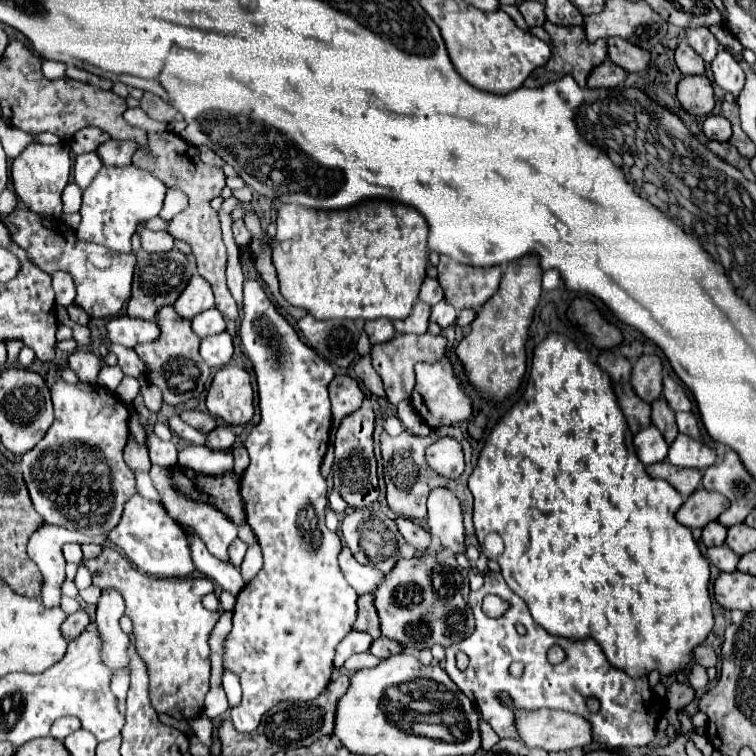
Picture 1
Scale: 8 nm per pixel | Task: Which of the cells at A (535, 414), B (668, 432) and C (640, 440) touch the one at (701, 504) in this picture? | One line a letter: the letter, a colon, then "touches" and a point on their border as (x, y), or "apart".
A: touches (677, 520)
B: apart
C: apart

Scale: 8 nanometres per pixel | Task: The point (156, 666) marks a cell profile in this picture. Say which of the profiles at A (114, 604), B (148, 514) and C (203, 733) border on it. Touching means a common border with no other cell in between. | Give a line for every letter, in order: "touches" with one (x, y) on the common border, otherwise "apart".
A: touches (120, 594)
B: touches (144, 571)
C: touches (195, 716)

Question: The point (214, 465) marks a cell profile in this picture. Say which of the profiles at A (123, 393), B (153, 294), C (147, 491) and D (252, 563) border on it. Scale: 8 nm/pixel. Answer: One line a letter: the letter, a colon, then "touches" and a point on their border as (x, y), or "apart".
A: apart
B: apart
C: apart
D: apart

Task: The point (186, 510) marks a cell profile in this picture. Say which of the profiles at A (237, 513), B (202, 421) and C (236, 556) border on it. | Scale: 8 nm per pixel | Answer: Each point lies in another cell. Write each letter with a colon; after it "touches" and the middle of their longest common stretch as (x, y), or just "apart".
A: touches (199, 503)
B: apart
C: touches (228, 549)

